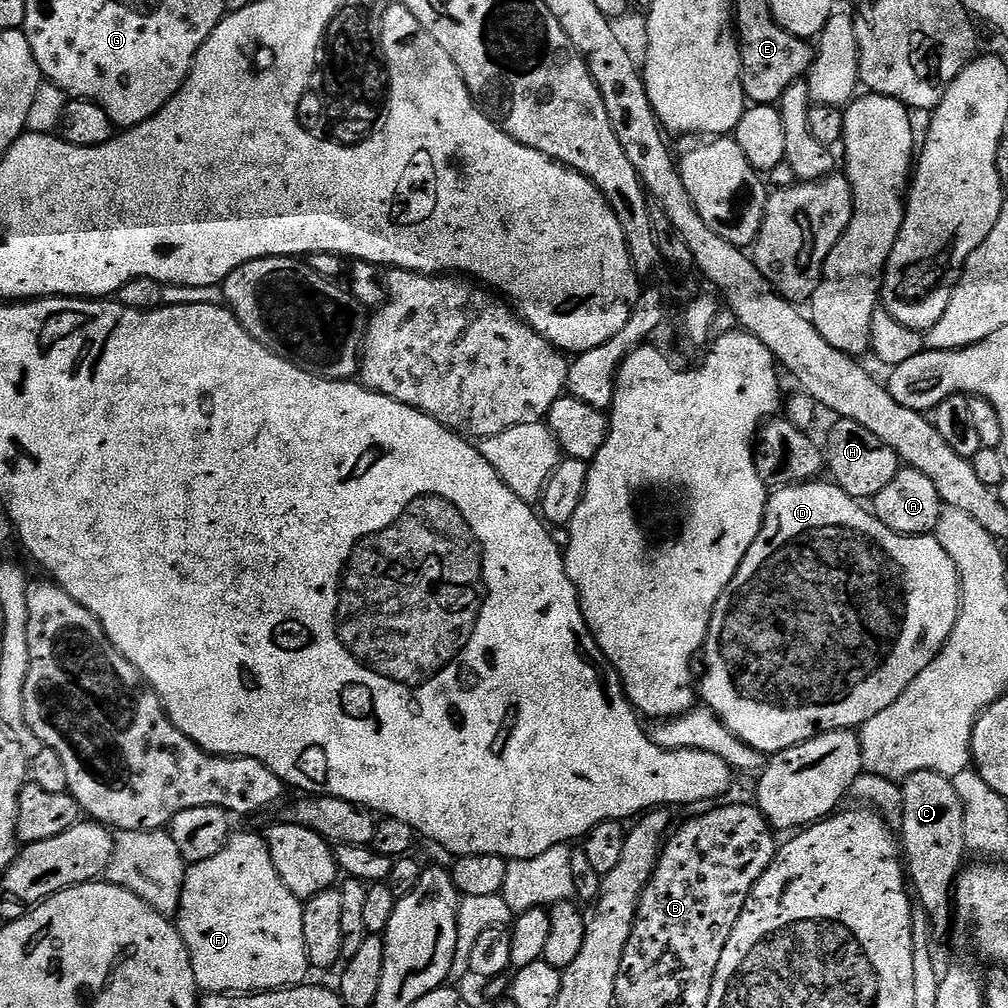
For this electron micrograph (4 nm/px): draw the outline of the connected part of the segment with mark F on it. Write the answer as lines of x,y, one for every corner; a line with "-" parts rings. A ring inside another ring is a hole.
240,832
228,837
226,846
214,854
214,858
206,858
206,862
187,865
182,886
182,902
177,910
174,923
180,932
182,942
186,942
186,950
190,954
190,966
194,966
194,978
197,989
204,994
251,994
253,992
274,992
277,988
294,988
309,979
310,965
306,954
306,934
302,934
302,914
304,905
294,893
282,882
278,870
274,870
274,862
270,858
270,850
266,846
263,835
255,836
252,832

